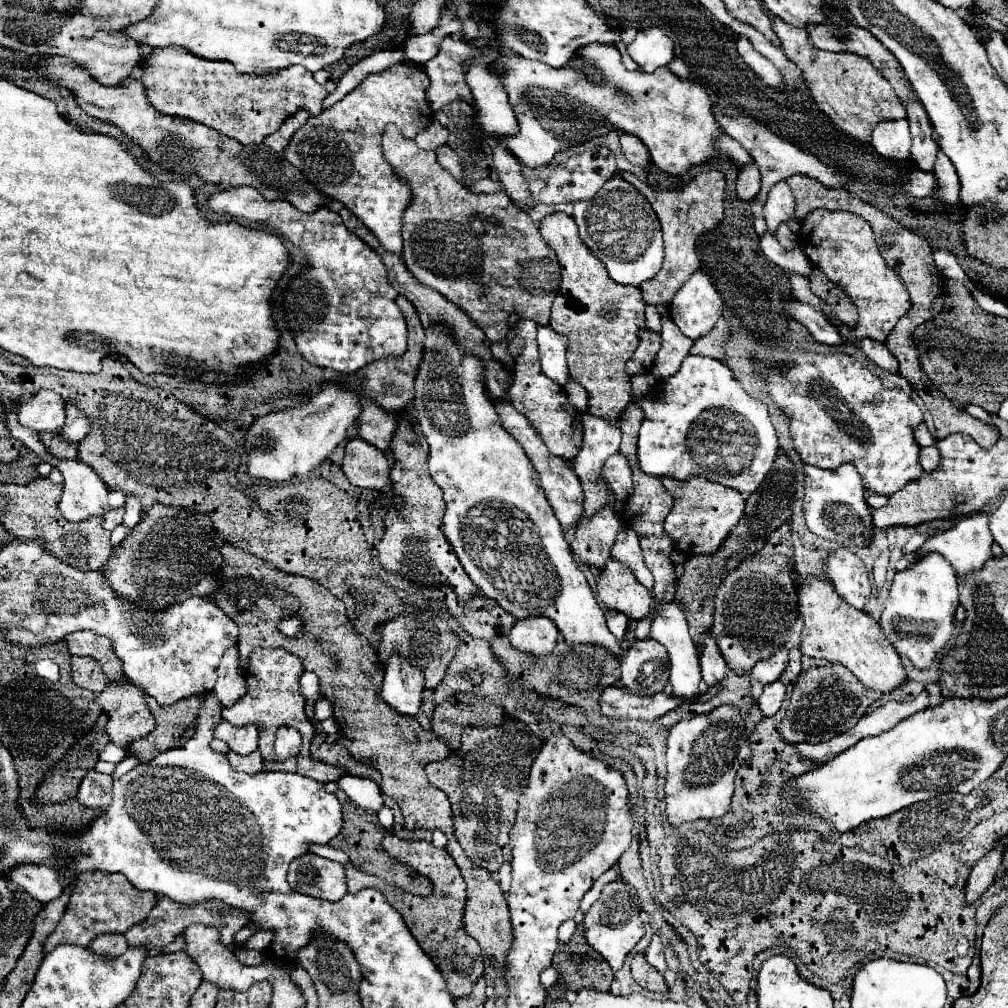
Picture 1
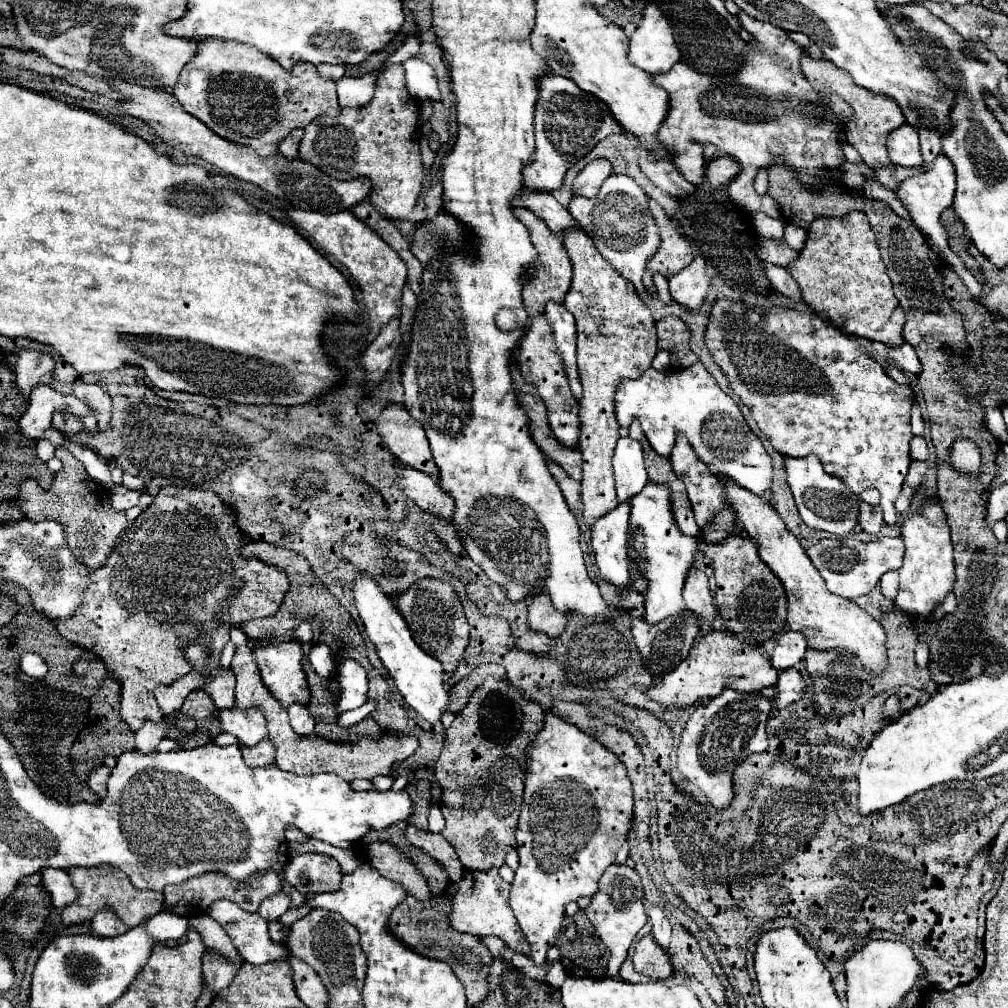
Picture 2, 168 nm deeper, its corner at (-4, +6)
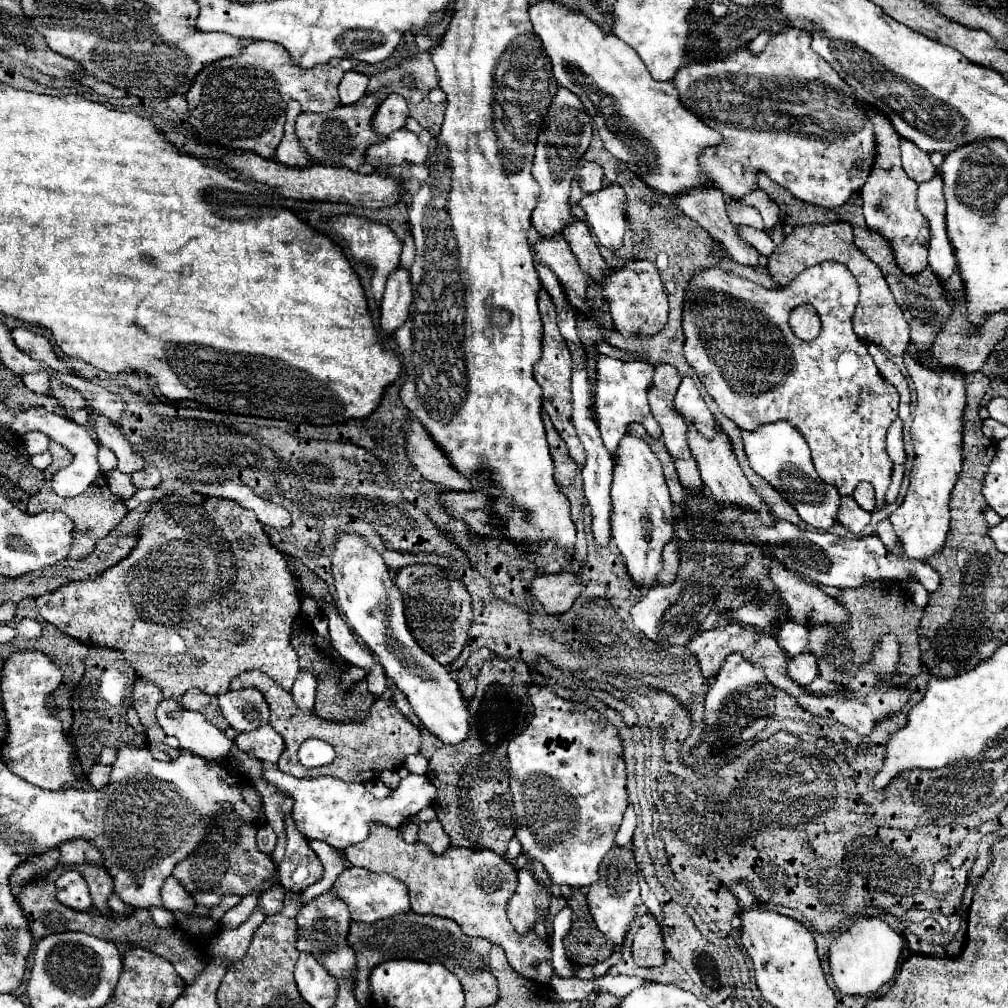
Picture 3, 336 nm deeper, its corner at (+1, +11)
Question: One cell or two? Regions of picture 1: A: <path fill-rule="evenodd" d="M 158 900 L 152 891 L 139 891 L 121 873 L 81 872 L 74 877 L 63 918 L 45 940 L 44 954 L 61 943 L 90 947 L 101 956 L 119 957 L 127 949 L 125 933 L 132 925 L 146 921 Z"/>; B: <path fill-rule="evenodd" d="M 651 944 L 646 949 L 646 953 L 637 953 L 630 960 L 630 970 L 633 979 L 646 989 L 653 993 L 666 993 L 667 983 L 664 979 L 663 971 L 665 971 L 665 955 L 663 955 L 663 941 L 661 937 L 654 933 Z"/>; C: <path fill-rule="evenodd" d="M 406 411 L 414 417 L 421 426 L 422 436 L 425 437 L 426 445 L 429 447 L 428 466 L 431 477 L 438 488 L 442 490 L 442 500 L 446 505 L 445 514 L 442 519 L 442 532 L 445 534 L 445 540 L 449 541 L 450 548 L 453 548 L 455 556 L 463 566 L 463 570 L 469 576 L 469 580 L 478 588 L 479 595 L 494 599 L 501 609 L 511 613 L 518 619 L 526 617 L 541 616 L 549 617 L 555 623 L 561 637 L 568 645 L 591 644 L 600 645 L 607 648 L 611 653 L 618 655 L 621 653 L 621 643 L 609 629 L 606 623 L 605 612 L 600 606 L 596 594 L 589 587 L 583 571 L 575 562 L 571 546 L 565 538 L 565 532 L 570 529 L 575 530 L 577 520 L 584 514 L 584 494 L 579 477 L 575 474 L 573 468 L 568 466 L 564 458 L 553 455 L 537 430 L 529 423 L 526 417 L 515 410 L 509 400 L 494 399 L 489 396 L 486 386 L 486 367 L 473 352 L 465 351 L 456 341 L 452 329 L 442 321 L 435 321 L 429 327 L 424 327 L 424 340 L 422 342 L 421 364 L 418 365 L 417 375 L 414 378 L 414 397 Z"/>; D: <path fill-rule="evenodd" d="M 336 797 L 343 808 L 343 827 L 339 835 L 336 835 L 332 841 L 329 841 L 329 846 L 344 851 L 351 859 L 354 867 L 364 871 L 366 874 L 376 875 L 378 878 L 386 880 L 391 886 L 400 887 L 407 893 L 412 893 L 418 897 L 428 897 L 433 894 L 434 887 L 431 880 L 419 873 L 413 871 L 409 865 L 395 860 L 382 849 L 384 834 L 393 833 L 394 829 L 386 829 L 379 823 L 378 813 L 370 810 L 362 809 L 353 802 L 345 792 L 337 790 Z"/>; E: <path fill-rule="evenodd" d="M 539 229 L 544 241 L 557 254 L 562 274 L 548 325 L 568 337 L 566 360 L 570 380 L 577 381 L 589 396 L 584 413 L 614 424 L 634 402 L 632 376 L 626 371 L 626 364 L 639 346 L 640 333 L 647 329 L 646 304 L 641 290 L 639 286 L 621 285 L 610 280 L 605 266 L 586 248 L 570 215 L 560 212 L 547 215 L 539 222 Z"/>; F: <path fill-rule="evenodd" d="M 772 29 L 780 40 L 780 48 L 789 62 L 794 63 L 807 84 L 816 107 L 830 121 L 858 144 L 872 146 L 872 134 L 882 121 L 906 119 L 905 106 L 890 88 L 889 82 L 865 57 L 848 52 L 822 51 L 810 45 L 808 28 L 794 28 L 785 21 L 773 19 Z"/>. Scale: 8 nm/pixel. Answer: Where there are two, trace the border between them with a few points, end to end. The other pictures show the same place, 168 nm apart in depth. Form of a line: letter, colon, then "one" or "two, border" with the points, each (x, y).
A: two, border (124, 934), (120, 932), (98, 934), (90, 941), (90, 946)
B: two, border (644, 953), (646, 960), (660, 973)
C: two, border (495, 399), (494, 408), (502, 426), (524, 450), (537, 473), (541, 491), (564, 532)
D: one
E: one
F: one

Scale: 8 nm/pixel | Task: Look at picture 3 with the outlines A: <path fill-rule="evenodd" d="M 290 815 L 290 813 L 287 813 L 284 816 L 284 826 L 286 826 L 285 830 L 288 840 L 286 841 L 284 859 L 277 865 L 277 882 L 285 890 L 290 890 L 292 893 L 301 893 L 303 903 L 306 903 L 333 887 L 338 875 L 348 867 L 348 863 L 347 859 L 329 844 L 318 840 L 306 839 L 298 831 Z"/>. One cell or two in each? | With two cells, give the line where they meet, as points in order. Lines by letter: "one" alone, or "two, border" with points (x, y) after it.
A: two, border (309, 840), (309, 847), (315, 853), (323, 870), (321, 876), (301, 893)

